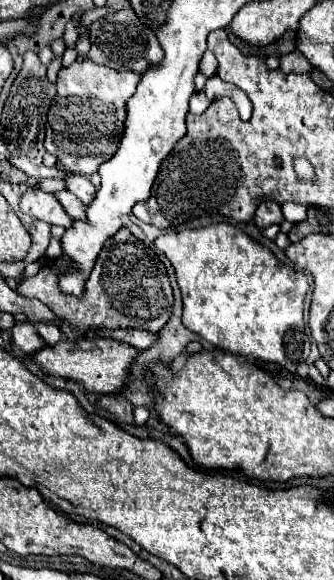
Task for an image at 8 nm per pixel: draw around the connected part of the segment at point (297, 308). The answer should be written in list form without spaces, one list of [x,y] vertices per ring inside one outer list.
[[[215,222],[197,230],[167,232],[155,238],[155,246],[171,260],[175,268],[177,284],[183,296],[185,328],[197,332],[201,338],[221,350],[263,362],[277,362],[291,372],[297,372],[297,366],[307,360],[309,336],[303,322],[303,304],[309,282],[301,270],[285,266],[273,256],[273,252],[265,250],[245,230],[229,222]]]

